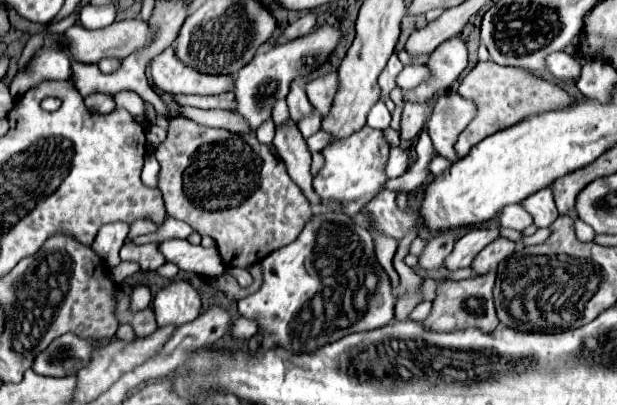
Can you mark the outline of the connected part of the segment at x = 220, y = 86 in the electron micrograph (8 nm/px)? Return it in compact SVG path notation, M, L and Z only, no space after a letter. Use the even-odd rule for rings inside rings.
M174 49L164 51L150 63L150 73L162 91L176 95L218 95L234 91L234 77L230 75L206 75L176 57Z

